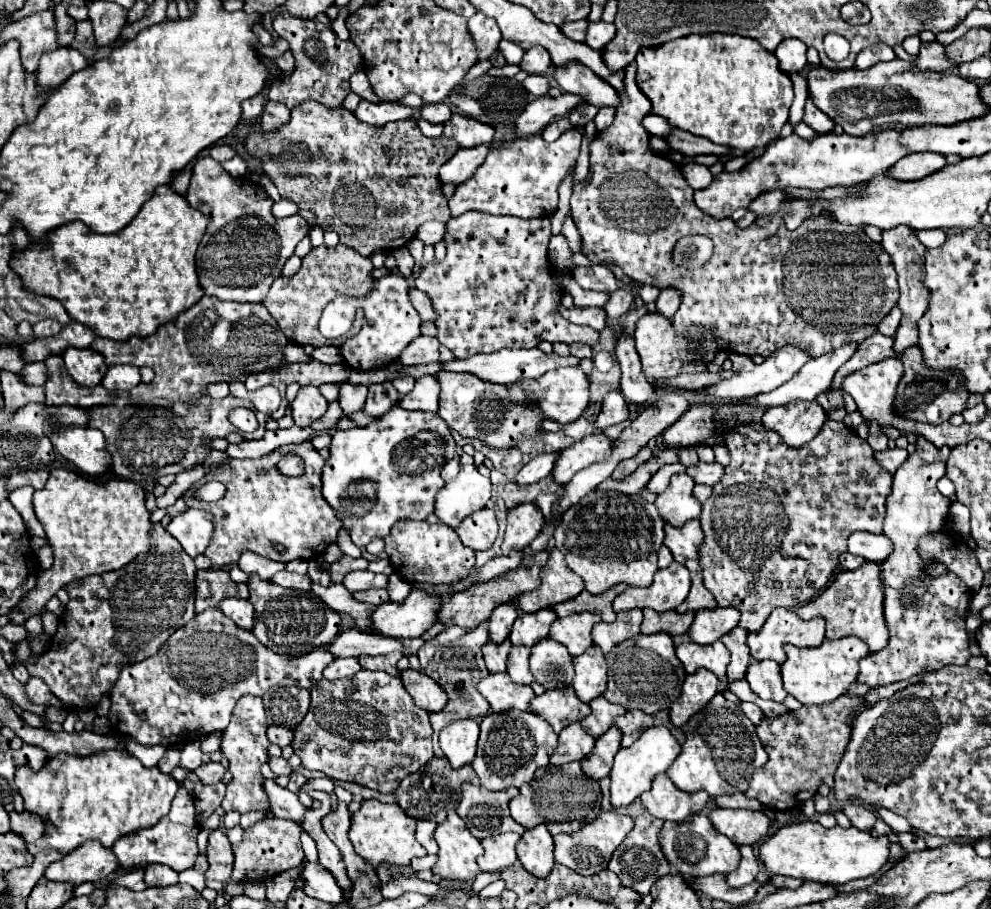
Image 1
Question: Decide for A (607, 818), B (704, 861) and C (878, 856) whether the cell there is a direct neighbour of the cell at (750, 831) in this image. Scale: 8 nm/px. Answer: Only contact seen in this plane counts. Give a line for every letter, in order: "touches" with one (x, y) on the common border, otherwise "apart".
A: apart
B: touches (719, 831)
C: touches (766, 837)

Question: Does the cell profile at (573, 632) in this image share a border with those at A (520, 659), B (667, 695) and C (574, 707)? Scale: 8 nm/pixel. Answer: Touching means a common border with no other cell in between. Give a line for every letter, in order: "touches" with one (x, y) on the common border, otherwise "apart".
A: apart
B: apart
C: apart

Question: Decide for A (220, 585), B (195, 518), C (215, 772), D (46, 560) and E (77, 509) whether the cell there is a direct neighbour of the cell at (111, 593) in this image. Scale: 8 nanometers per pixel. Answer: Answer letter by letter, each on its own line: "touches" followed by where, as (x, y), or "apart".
A: touches (194, 592)
B: touches (178, 543)
C: apart
D: apart
E: touches (118, 568)

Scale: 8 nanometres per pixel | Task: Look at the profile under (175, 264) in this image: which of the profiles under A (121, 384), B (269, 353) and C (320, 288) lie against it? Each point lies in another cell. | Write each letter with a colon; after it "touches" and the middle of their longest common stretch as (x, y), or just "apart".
A: apart
B: touches (154, 332)
C: apart

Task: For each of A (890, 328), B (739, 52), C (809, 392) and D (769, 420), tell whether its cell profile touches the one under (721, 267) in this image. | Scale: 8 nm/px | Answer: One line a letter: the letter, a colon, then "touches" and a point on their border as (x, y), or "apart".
A: touches (884, 316)
B: touches (639, 87)
C: touches (835, 348)
D: apart

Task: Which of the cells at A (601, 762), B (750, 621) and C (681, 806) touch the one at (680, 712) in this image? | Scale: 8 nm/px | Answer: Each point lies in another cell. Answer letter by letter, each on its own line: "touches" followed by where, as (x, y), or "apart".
A: apart
B: apart
C: apart

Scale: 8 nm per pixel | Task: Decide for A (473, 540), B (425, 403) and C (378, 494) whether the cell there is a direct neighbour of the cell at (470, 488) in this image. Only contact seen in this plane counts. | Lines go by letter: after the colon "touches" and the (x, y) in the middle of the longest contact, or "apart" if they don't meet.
A: touches (469, 515)
B: apart
C: touches (434, 496)

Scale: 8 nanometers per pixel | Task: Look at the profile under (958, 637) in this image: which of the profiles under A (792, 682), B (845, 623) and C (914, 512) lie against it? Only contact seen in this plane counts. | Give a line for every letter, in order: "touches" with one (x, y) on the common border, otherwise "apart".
A: touches (858, 666)
B: touches (885, 623)
C: touches (902, 586)

